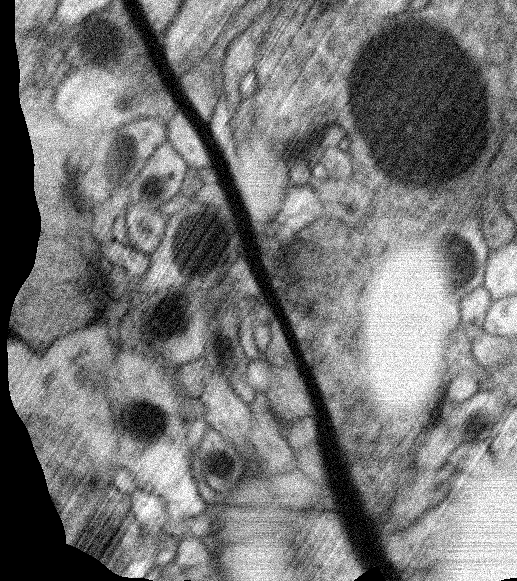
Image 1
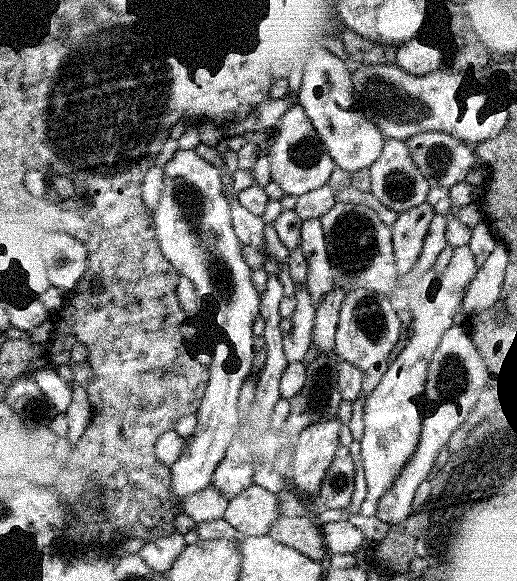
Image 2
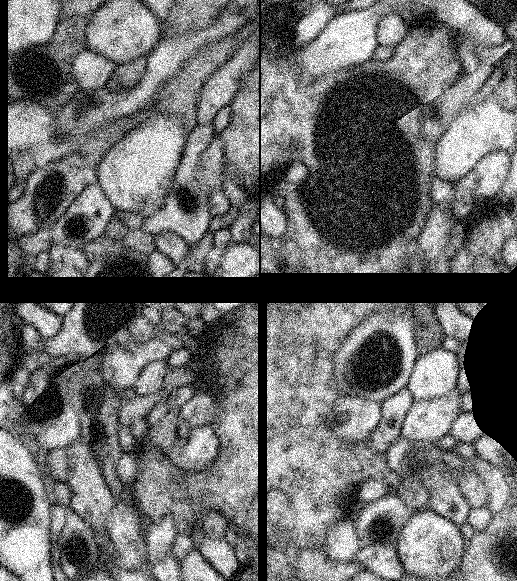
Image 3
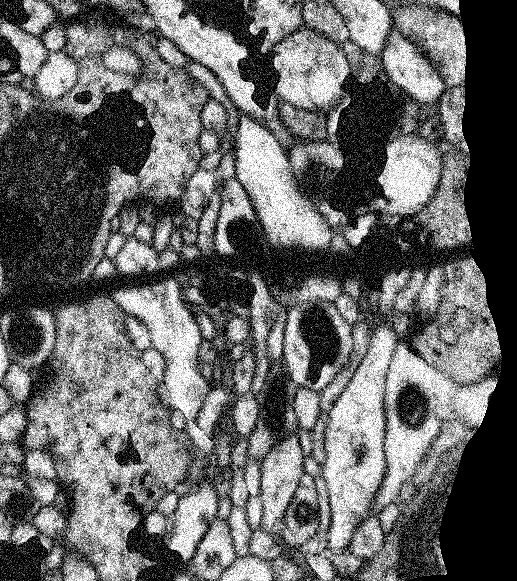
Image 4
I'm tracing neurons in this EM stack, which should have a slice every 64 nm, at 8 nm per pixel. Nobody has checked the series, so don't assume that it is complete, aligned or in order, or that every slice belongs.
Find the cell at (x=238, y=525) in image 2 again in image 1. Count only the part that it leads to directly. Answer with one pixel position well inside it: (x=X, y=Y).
(x=295, y=492)

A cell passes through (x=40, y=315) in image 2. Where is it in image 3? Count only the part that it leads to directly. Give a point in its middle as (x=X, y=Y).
(x=428, y=420)

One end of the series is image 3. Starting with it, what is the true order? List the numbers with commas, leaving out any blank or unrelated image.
3, 1, 4, 2

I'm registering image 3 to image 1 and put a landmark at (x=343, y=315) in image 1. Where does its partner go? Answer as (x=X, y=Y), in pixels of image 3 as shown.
(x=253, y=404)

